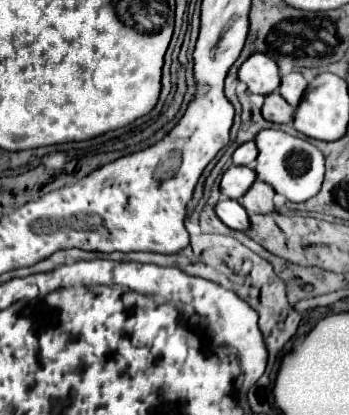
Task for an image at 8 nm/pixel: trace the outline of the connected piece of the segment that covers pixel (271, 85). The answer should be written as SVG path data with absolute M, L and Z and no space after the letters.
M255 53L239 67L239 79L251 93L267 95L279 87L279 69L271 57L265 53Z

